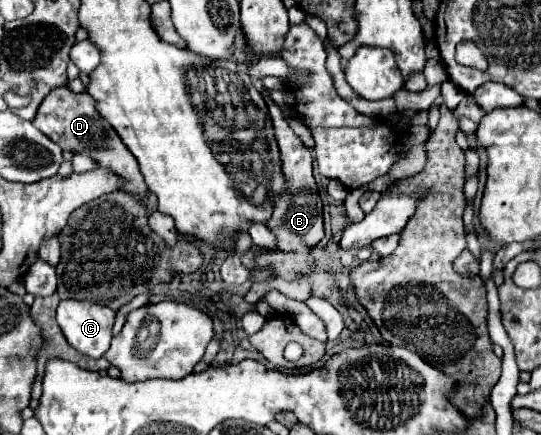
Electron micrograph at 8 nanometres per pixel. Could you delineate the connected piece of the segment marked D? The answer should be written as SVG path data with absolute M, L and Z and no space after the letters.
M69 88L51 90L51 94L39 106L37 116L33 120L33 126L39 128L53 142L57 142L63 150L71 150L75 154L91 156L99 166L113 170L117 176L121 176L125 180L125 186L123 186L125 192L137 194L137 196L145 194L147 186L145 186L145 180L139 172L139 164L137 164L135 156L125 148L125 144L121 142L117 132L111 128L111 124L107 124L101 118L101 114L95 110L93 98L87 92L75 94Z

